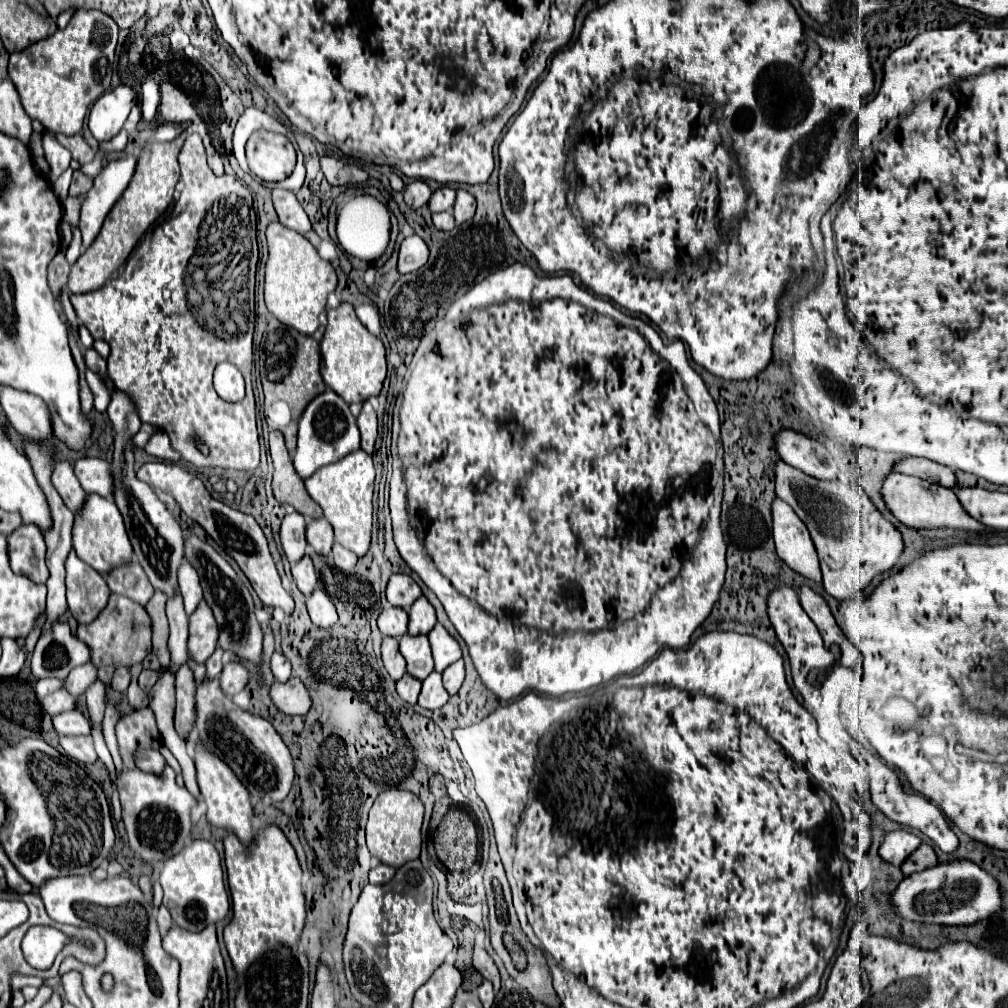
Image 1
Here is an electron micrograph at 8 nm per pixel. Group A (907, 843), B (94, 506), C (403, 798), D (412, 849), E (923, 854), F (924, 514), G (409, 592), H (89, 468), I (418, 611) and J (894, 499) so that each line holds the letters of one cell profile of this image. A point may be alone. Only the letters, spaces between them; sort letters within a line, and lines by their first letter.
A
B
C D
E
F J
G
H
I

